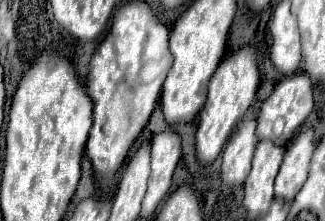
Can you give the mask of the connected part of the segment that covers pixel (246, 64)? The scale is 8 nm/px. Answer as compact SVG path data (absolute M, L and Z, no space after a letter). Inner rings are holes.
M242 46L240 50L228 54L220 66L216 68L214 76L208 84L208 100L198 114L198 132L196 132L196 156L202 164L214 162L220 150L224 148L226 140L230 138L234 126L246 114L256 98L256 90L260 84L258 72L258 58L254 46Z

